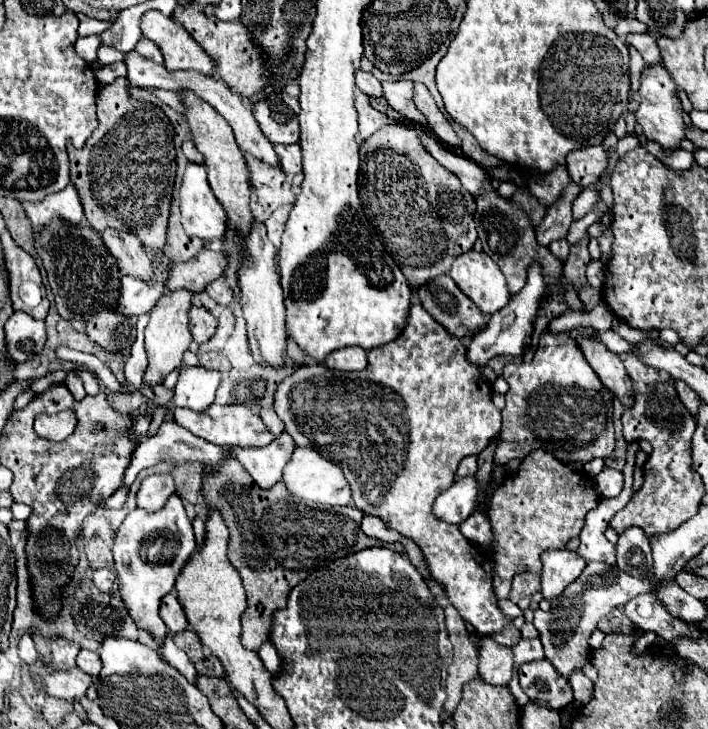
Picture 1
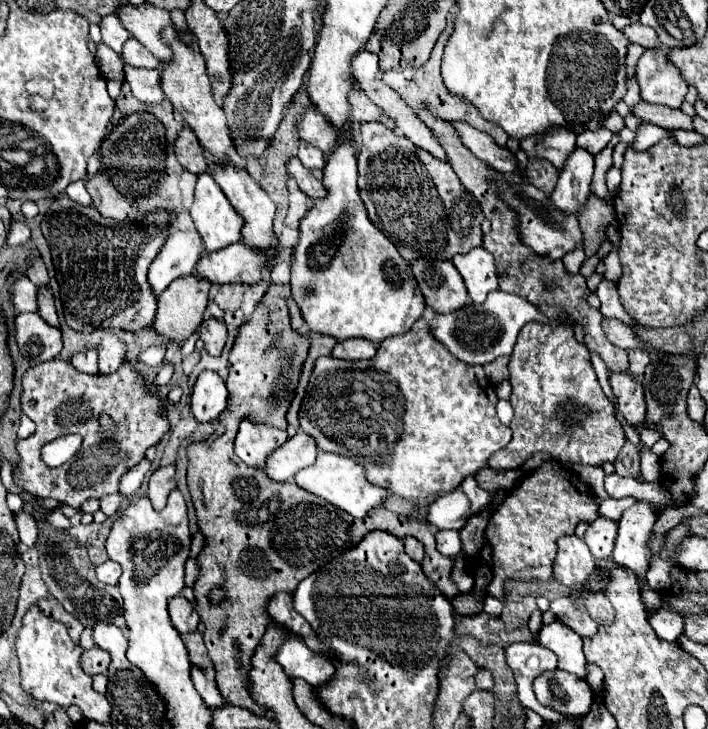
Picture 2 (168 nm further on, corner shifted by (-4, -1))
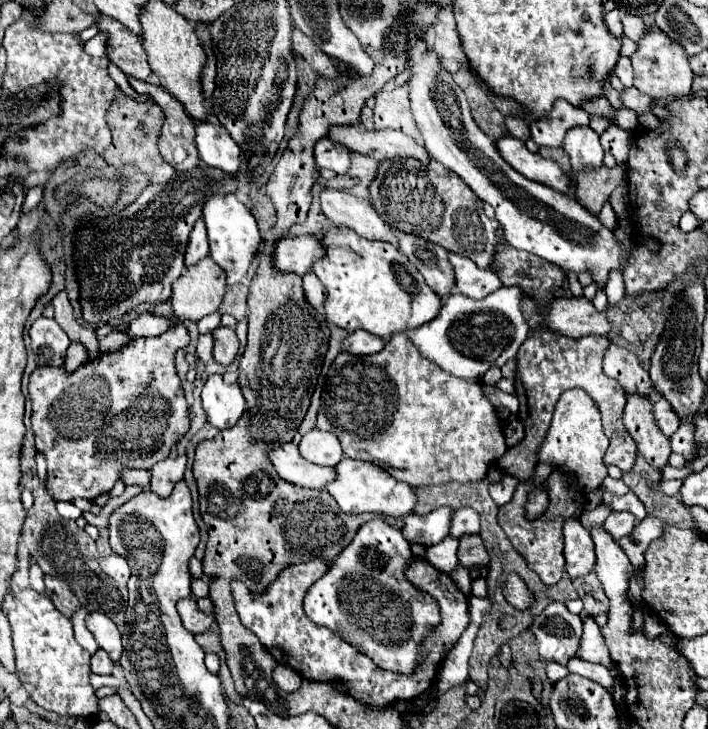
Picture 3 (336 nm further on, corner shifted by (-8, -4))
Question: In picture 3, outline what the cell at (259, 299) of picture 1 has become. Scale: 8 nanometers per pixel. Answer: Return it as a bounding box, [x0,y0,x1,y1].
[195,121,239,177]

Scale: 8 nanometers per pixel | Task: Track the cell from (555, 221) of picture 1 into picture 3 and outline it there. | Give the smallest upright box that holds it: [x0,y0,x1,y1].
[563,127,603,183]

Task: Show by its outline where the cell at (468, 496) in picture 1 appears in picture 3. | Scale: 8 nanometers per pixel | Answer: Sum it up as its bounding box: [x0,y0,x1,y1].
[401,507,455,547]

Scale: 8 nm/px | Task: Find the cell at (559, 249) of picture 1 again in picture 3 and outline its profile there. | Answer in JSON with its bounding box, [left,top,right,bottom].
[407,37,629,287]

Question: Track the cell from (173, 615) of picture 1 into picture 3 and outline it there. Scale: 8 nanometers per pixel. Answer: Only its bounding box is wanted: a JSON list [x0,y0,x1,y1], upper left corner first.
[177,597,215,635]

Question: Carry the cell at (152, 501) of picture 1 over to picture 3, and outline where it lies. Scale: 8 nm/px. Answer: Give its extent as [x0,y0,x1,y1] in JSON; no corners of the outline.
[151,455,187,499]

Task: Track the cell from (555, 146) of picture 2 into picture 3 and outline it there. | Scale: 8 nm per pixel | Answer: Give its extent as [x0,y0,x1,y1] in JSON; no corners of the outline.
[531,99,589,149]

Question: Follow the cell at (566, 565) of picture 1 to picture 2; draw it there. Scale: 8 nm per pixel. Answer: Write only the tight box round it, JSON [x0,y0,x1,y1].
[553,536,595,586]

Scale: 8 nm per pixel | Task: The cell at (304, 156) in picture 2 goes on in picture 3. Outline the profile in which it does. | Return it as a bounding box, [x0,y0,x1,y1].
[315,139,349,173]

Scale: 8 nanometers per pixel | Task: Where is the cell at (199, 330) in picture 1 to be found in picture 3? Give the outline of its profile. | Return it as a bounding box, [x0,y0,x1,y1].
[211,327,239,365]

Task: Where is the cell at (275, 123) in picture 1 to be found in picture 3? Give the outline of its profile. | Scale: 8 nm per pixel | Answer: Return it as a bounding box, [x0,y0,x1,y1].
[327,123,429,163]

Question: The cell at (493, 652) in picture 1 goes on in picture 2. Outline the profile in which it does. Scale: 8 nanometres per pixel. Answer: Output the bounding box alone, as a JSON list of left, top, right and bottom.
[475,670,493,690]

